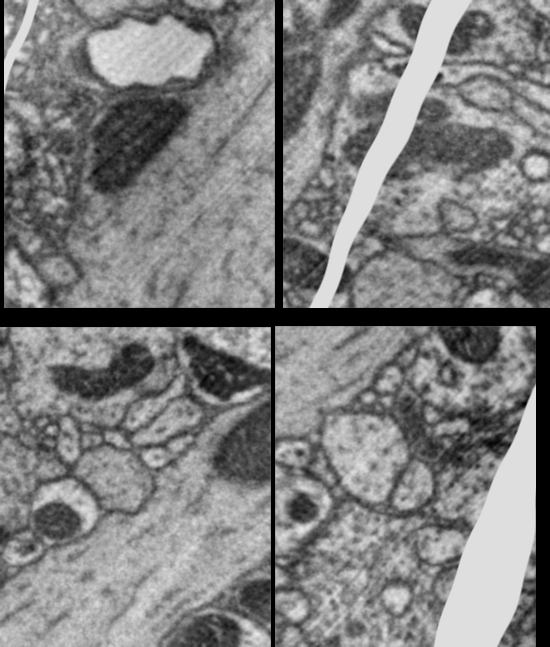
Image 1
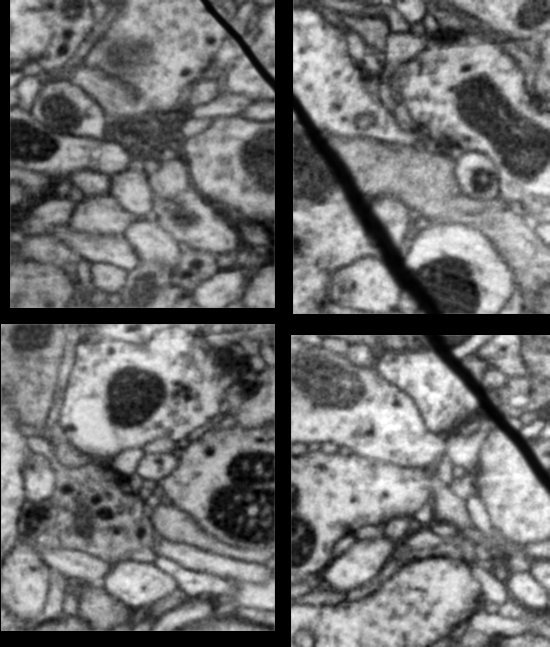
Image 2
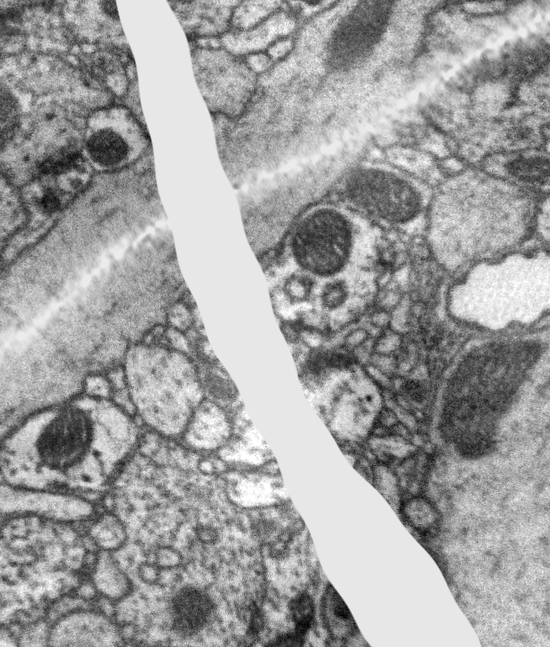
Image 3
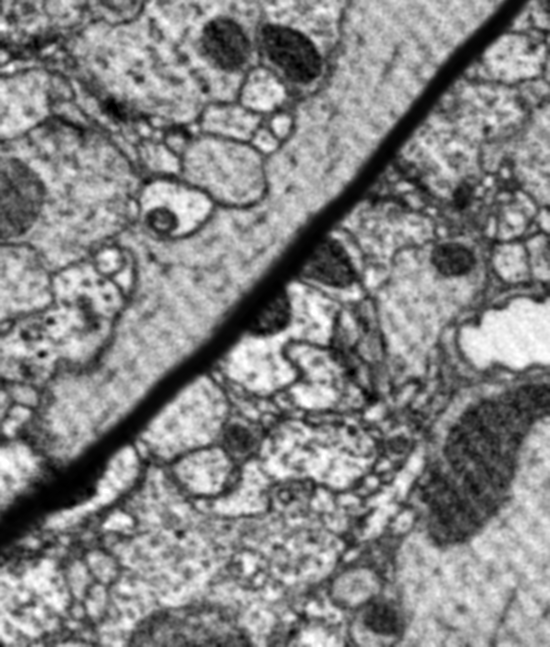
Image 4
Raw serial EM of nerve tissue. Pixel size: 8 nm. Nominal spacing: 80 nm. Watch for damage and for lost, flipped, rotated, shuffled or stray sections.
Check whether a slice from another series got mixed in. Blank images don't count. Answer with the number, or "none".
2

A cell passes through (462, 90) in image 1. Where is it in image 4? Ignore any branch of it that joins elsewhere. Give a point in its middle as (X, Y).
(511, 58)

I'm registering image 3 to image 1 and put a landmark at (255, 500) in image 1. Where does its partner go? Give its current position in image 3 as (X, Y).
(344, 104)

